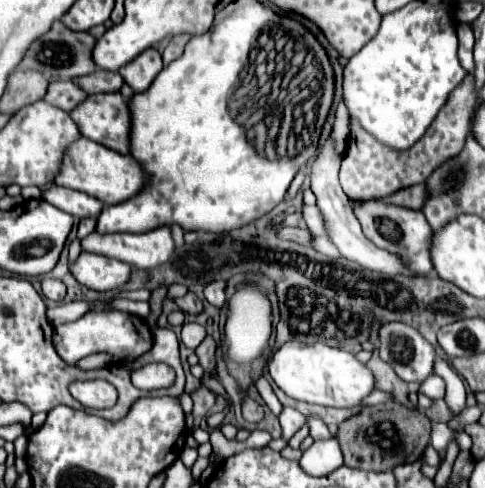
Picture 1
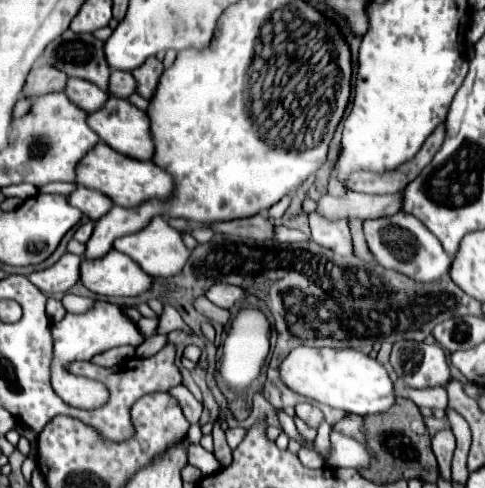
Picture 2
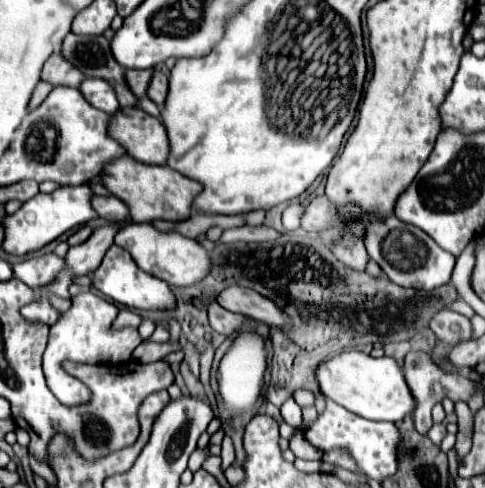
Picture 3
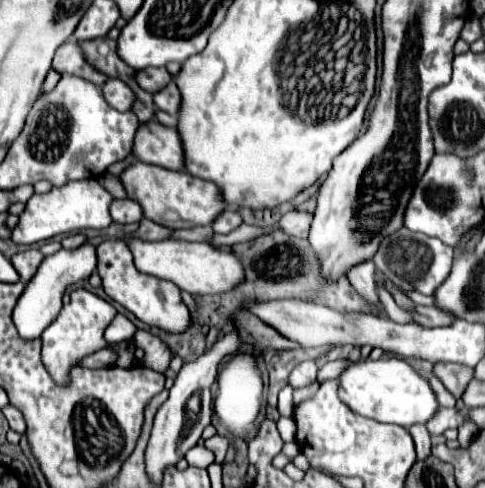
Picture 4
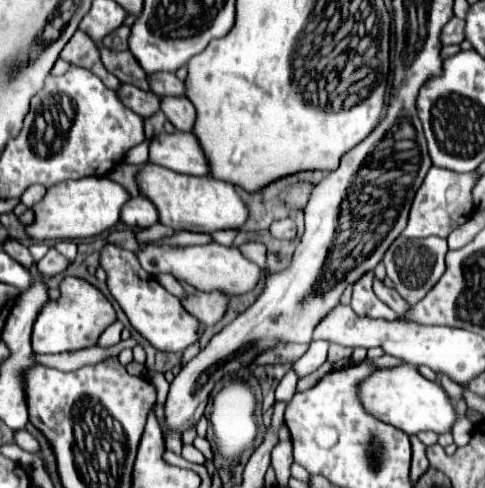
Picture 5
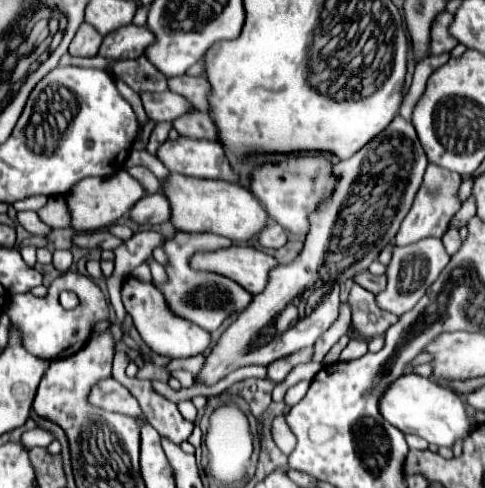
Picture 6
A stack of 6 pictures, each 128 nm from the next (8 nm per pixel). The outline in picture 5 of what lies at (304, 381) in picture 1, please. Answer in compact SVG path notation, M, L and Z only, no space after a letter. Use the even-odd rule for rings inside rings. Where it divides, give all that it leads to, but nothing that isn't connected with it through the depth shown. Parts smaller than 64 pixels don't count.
M400 364L394 368L378 368L376 372L372 372L372 376L368 376L358 384L358 396L368 414L390 426L400 428L408 436L424 430L434 430L438 434L444 434L450 432L456 420L454 404L444 394L442 386L438 382L426 380L416 370L416 366L410 364Z

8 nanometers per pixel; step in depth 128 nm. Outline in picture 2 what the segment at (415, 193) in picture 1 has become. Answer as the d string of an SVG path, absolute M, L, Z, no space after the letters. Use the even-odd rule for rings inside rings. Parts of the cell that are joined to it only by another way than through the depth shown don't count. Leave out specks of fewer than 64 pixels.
M348 192L346 198L334 198L330 194L322 196L318 200L318 212L330 220L340 220L340 218L382 218L382 216L392 216L400 212L404 206L404 194L358 194L358 192Z

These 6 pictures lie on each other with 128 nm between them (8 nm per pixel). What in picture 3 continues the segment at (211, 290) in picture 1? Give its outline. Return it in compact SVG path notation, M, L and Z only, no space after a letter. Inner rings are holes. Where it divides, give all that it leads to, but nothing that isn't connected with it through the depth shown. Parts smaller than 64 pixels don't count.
M224 288L220 296L216 296L216 302L222 304L222 308L230 312L238 312L244 316L250 316L254 320L262 320L268 326L288 326L290 318L268 298L260 296L258 292L252 292L250 288Z

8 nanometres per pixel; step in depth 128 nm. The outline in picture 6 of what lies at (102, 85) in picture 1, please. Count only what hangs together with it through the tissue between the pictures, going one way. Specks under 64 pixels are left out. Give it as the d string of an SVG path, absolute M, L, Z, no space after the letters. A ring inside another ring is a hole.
M190 76L168 78L168 90L184 96L198 110L208 112L208 90L210 90L210 84L208 84L208 80L204 76L198 76L198 78L190 78Z

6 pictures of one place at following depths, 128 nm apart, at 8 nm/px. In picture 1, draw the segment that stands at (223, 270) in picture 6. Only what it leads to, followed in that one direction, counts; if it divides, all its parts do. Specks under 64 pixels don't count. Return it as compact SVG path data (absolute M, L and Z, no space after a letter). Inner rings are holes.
M168 226L144 234L100 236L98 232L92 232L82 240L82 250L122 260L134 268L154 268L172 256L174 242L170 238Z

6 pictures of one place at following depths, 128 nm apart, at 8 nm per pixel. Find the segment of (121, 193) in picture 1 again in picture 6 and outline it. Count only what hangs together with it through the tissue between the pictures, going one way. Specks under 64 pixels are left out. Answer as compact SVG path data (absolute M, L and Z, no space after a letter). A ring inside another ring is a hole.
M168 174L162 182L162 192L168 196L168 202L172 202L170 224L180 232L212 232L226 236L232 242L248 242L268 224L264 206L252 196L250 190L234 182Z

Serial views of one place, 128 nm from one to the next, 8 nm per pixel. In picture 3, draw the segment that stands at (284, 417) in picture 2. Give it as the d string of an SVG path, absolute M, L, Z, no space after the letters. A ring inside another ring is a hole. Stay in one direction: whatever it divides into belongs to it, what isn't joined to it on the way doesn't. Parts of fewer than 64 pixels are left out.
M296 430L292 436L290 436L290 450L296 454L296 458L304 458L304 460L322 460L322 452L318 448L314 448L304 432Z

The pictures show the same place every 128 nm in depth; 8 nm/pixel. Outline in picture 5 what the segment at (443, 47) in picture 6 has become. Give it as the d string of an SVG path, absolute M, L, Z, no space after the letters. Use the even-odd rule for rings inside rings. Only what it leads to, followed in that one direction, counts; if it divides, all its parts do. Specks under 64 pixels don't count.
M454 16L442 30L442 44L460 44L464 38L464 20Z

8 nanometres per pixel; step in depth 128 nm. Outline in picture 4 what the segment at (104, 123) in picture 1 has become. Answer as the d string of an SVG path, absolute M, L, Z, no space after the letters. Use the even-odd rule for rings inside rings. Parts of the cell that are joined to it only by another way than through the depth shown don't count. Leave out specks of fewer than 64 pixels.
M158 122L140 124L132 146L132 156L140 162L162 166L168 170L184 168L182 142L176 128L168 128Z

